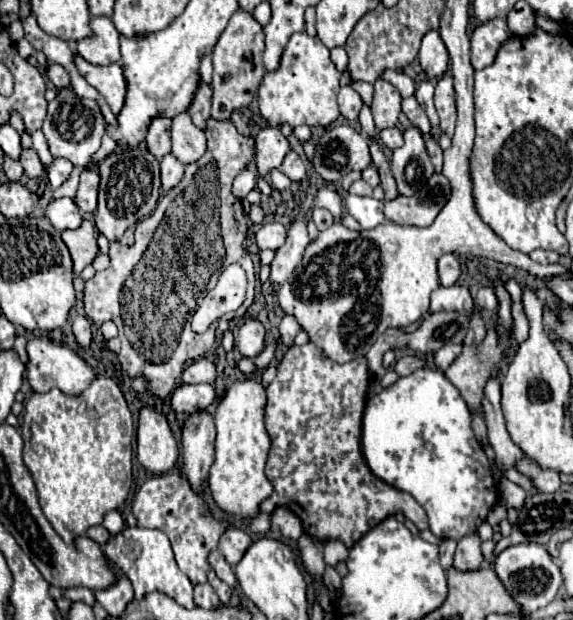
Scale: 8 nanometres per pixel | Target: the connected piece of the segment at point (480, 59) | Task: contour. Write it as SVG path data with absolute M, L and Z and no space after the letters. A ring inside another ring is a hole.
M494 18L486 24L480 24L470 36L470 60L472 60L474 70L480 70L492 64L498 48L508 38L510 38L510 30L508 30L506 20Z

